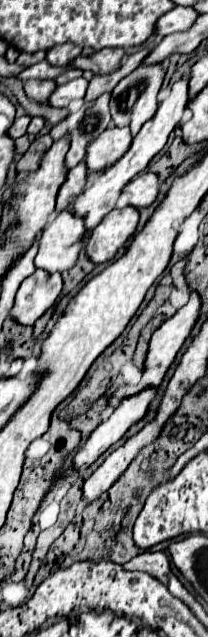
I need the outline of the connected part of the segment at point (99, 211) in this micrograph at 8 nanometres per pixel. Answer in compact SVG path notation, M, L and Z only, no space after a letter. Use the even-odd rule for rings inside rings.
M187 74L187 76L179 78L179 80L171 86L171 94L159 104L155 116L153 116L153 118L139 130L139 134L133 138L133 142L131 142L131 146L129 146L127 154L123 154L111 168L107 168L107 170L101 174L101 178L99 178L97 182L93 182L91 186L87 186L87 188L73 200L71 212L73 212L77 218L83 218L83 222L85 222L85 232L87 232L87 234L91 234L91 230L101 222L101 218L103 218L105 214L109 214L109 212L115 208L115 202L117 202L117 198L119 198L119 194L121 194L121 190L123 190L123 186L125 186L127 182L131 182L139 172L143 172L143 170L147 168L147 164L151 162L151 158L153 158L157 152L161 152L161 148L167 144L167 138L169 138L169 134L173 132L173 128L179 126L181 114L183 114L183 110L185 110L185 106L187 106L187 100L189 100L189 96L187 96L187 92L189 92L189 78L191 78L191 76Z

